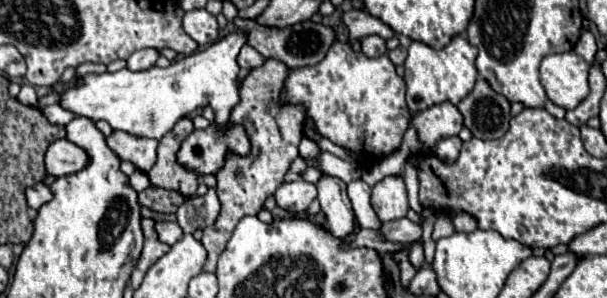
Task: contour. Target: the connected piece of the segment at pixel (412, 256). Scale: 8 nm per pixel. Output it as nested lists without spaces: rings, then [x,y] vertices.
[[[415,243],[415,245],[413,245],[413,249],[409,251],[409,261],[411,261],[411,265],[413,265],[415,269],[425,267],[425,259],[423,259],[423,247],[421,247],[421,243]]]

